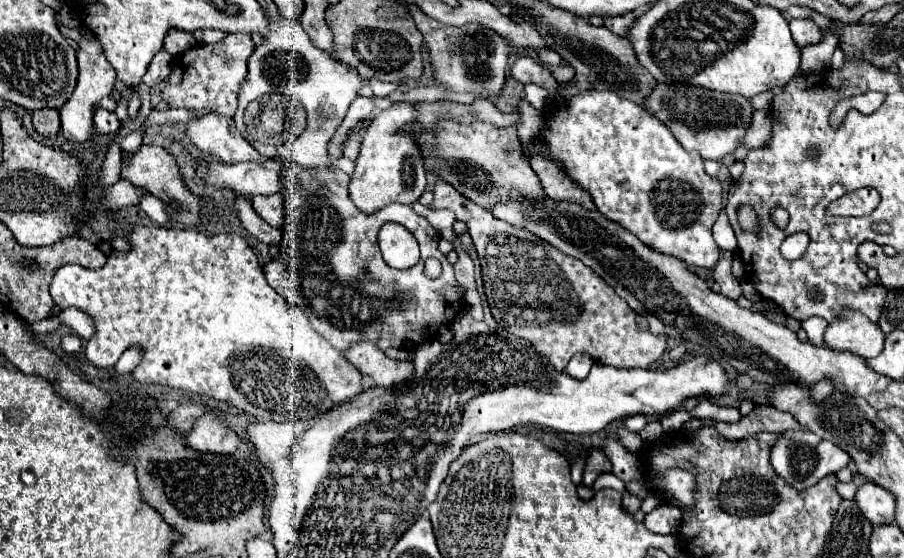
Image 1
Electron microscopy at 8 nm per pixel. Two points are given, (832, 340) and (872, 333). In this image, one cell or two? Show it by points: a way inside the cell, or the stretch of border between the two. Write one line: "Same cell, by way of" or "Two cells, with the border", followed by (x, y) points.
Same cell, by way of (858, 336), (868, 336)

